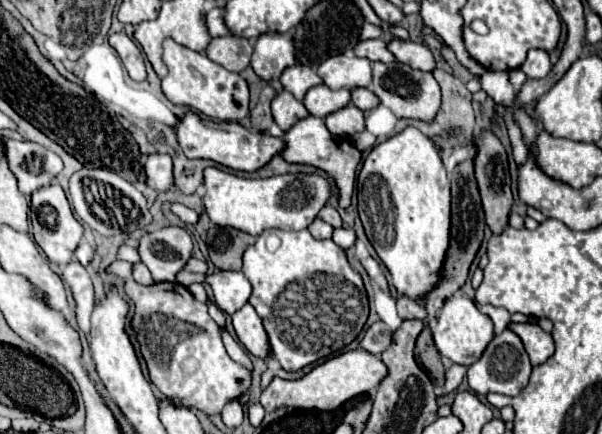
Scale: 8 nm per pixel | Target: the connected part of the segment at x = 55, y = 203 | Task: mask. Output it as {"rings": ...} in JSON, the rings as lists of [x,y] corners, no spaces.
{"rings":[[[52,181],[50,185],[40,187],[40,189],[36,189],[32,193],[32,213],[30,213],[30,221],[32,221],[34,241],[48,255],[48,259],[52,263],[56,263],[56,265],[66,265],[74,257],[74,249],[78,247],[84,229],[78,223],[78,219],[72,215],[70,205],[68,205],[68,199],[66,199],[66,193],[60,187],[60,183]]]}

